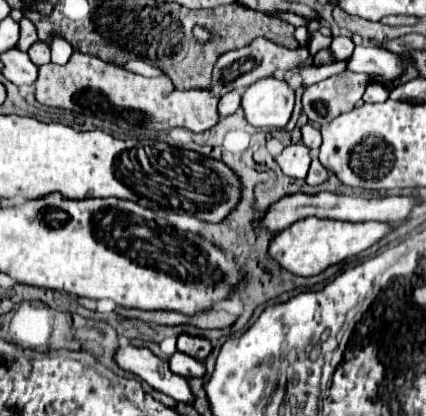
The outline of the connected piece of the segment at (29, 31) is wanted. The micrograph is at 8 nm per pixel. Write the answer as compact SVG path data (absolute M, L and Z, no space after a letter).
M26 17L20 21L20 41L18 41L18 49L20 51L28 51L32 43L36 43L38 37L36 37L36 27L32 25L32 21L28 21Z

